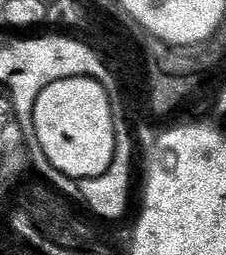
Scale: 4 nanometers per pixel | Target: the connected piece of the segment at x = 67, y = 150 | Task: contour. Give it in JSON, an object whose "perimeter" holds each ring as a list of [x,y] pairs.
{"perimeter":[[[73,78],[53,83],[36,100],[33,125],[49,167],[72,180],[96,178],[113,164],[115,155],[113,103],[106,88],[96,79]]]}

